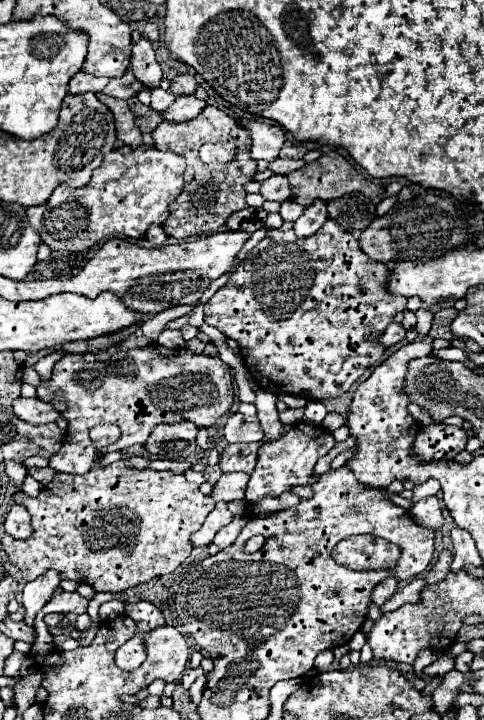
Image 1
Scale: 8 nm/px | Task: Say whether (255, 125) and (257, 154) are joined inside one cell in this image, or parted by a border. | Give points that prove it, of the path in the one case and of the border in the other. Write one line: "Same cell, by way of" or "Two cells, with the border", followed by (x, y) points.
Same cell, by way of (258, 140)

